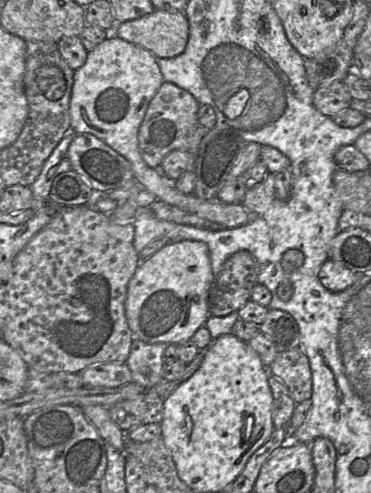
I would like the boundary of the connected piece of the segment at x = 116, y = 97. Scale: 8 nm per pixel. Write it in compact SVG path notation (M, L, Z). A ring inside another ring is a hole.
M119 37L105 38L93 50L88 52L84 65L74 71L74 82L69 105L71 129L76 134L93 134L122 155L130 163L135 181L137 181L143 189L153 194L156 200L161 200L189 213L193 213L210 221L218 228L236 228L248 224L251 220L251 214L245 210L242 204L229 204L217 198L203 200L194 194L185 195L174 187L173 182L175 181L171 181L167 177L159 176L141 157L138 144L139 128L144 119L149 102L163 81L156 57L148 50Z

